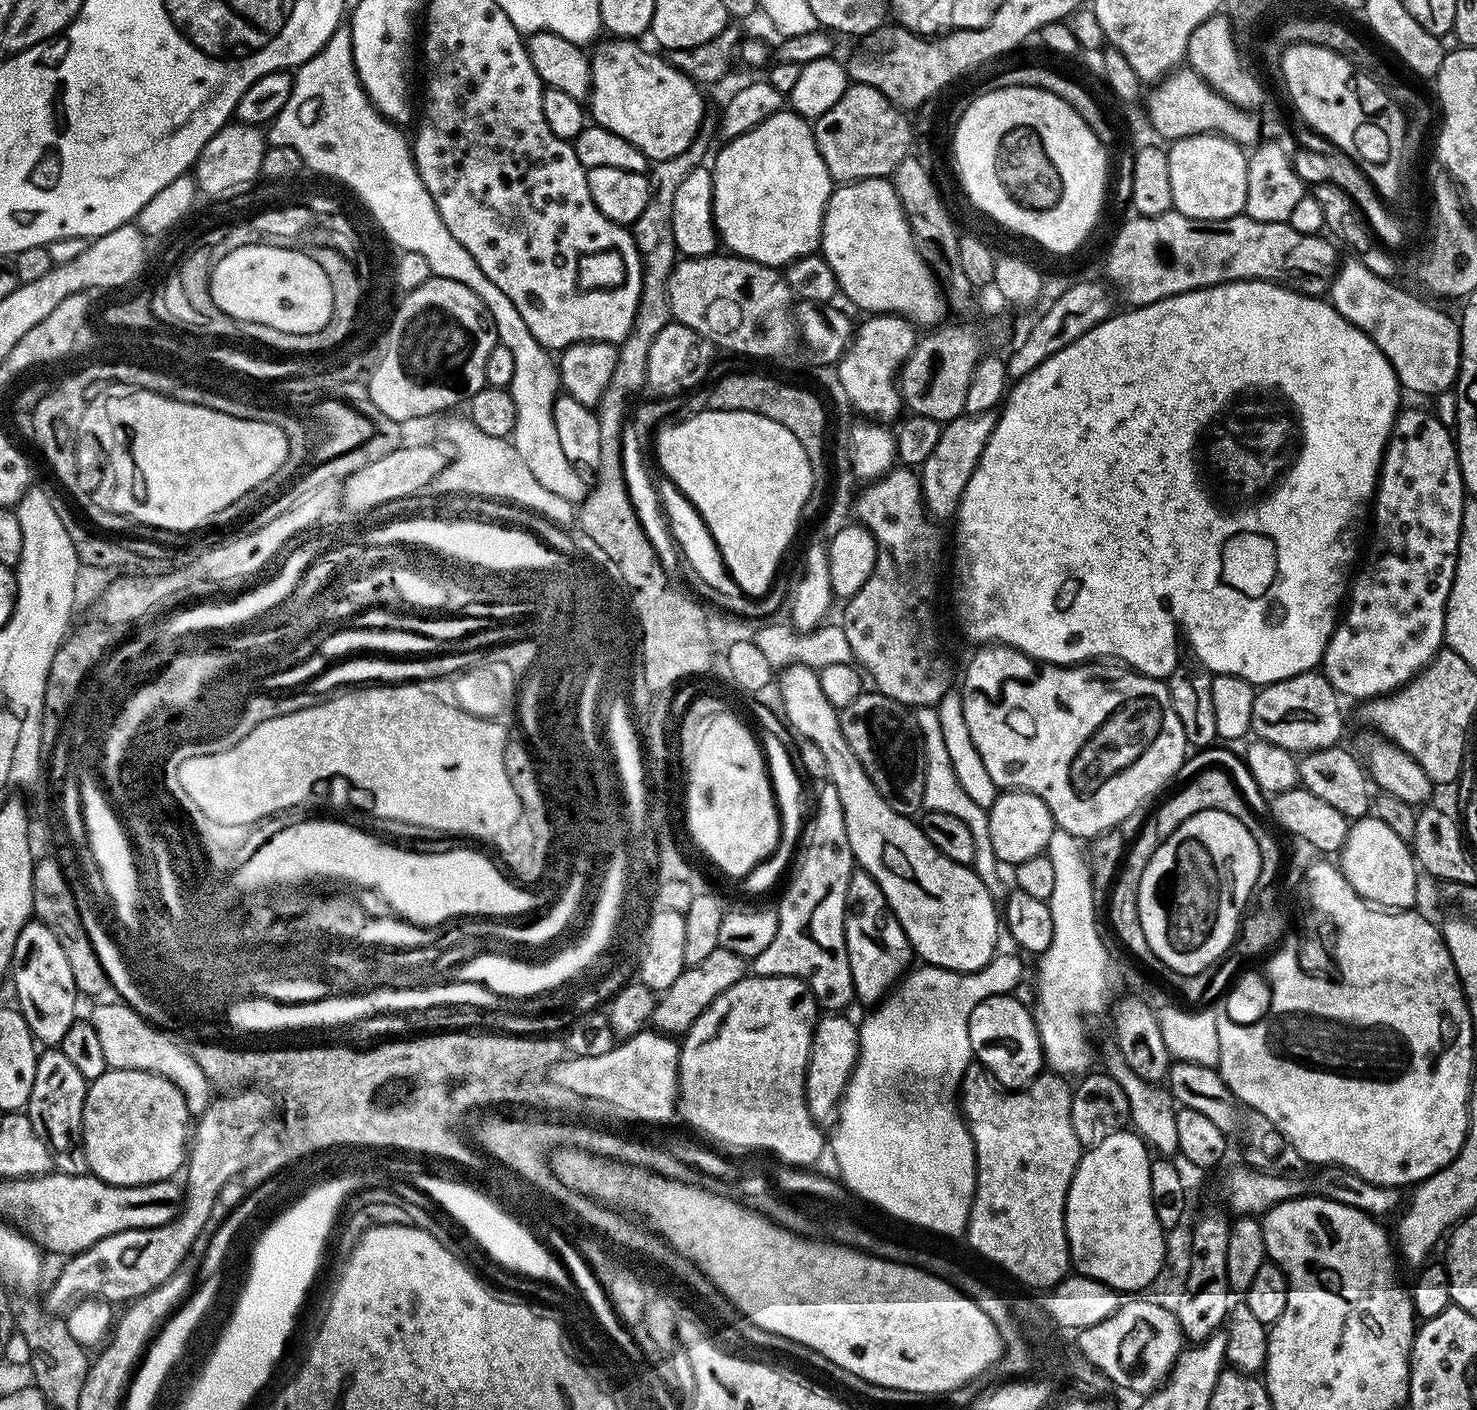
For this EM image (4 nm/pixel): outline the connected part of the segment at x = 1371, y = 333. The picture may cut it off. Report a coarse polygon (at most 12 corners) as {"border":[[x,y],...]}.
{"border":[[1355,258],[1330,303],[1401,389],[1457,382],[1460,325]]}

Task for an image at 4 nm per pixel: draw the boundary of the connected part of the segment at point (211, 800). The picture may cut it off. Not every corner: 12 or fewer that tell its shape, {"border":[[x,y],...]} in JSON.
{"border":[[416,686],[321,699],[178,767],[222,827],[317,800],[480,840],[509,733]]}

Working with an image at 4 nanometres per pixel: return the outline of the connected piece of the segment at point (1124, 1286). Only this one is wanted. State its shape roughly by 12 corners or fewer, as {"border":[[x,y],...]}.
{"border":[[1135,1131],[1081,1155],[1064,1207],[1075,1271],[1136,1294],[1165,1271]]}

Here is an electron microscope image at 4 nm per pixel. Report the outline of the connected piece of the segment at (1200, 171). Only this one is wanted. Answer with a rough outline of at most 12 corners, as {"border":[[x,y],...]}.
{"border":[[1207,132],[1171,141],[1175,211],[1243,213],[1248,156]]}

